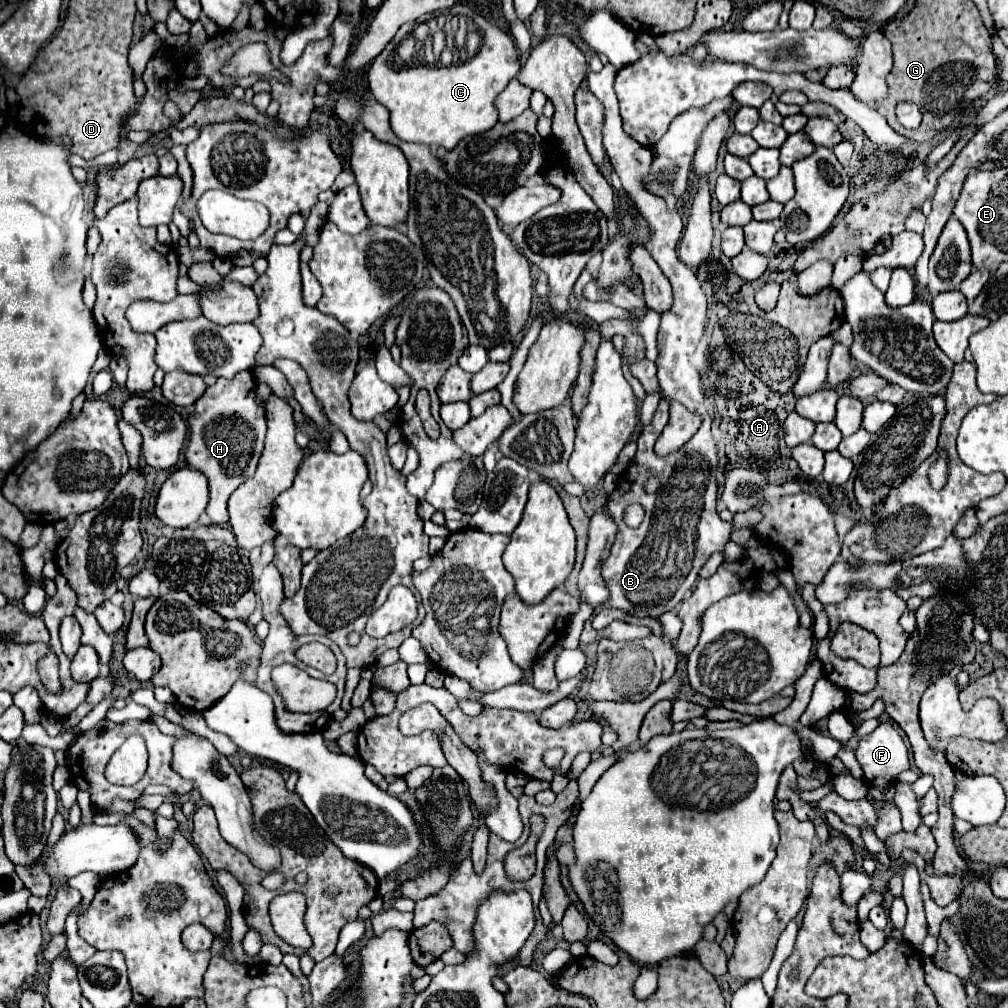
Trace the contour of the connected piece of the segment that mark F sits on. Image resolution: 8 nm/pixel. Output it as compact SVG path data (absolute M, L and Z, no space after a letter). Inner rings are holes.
M881 722L867 738L863 738L855 756L863 768L865 780L873 786L889 784L893 782L893 776L909 770L907 746L889 722Z

